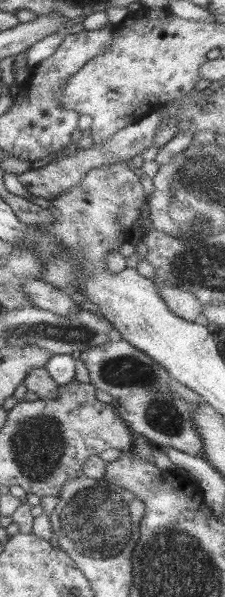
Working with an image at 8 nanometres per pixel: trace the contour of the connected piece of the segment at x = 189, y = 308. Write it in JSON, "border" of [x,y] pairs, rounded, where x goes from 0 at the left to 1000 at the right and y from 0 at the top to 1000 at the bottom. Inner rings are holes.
{"border":[[[720,472],[689,476],[698,492],[724,499],[724,506],[769,528],[822,534],[822,538],[867,539],[889,536],[893,508],[853,492],[831,487],[804,487],[787,481],[760,481]]]}

